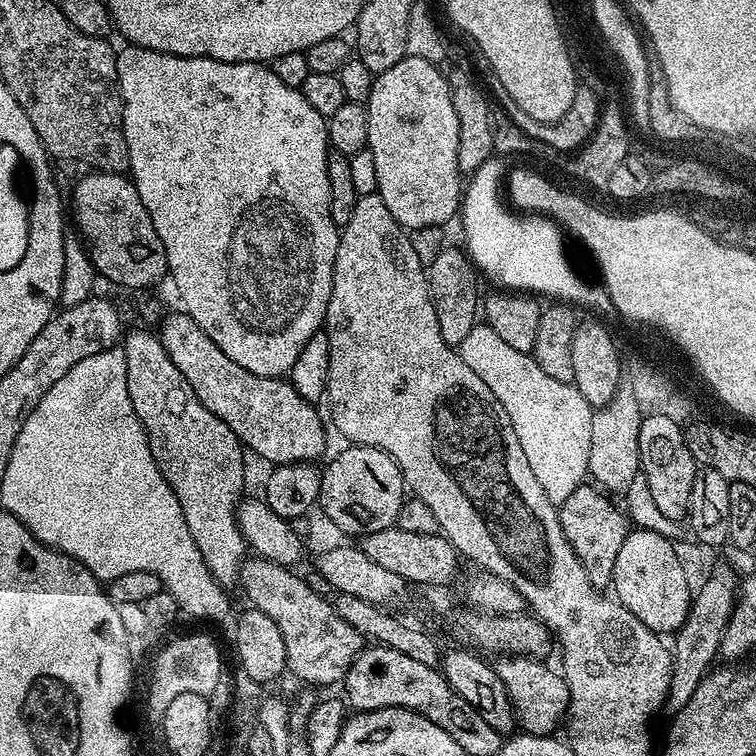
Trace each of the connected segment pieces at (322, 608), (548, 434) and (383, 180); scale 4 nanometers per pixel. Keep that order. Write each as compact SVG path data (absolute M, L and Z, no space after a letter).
M259 558L245 559L240 567L239 587L248 595L248 604L262 610L266 618L274 621L282 633L282 642L286 642L287 671L293 672L300 680L308 684L339 685L357 656L366 647L362 637L340 617L331 599L319 596L310 590L303 575L291 568L283 568L269 560Z
M477 322L470 334L462 338L458 351L462 362L466 362L466 366L490 386L494 398L502 402L502 410L506 410L514 434L518 434L522 454L526 454L534 478L538 478L542 490L546 490L546 498L554 505L564 504L590 476L590 428L594 407L573 383L550 378L534 357L514 350L499 334L494 334L488 324Z
M403 56L398 62L394 62L394 66L390 66L390 70L379 73L372 81L372 89L370 90L370 98L367 102L368 121L370 122L370 134L368 135L367 151L374 154L374 166L378 169L378 186L376 192L382 198L382 202L386 202L386 210L390 210L390 214L394 214L394 218L404 227L405 230L413 228L438 228L447 225L447 220L452 215L459 213L462 208L462 173L458 166L458 114L454 114L454 102L450 94L450 86L448 85L447 75L437 67L437 65L426 62L426 58L418 58L417 56Z

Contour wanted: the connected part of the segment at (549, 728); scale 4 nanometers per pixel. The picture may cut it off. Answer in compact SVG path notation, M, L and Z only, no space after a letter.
M514 656L511 658L500 658L497 659L500 661L495 661L494 667L496 670L496 673L498 674L498 678L502 678L502 684L506 686L506 692L510 694L510 698L512 699L512 708L516 711L516 721L519 724L519 727L523 729L527 735L530 736L551 736L553 733L555 733L557 730L556 727L561 727L562 721L567 717L568 715L568 703L570 702L570 690L568 689L568 683L564 681L563 675L555 667L554 669L551 668L550 665L544 664L548 663L545 662L543 659L540 658L533 658L530 656Z

